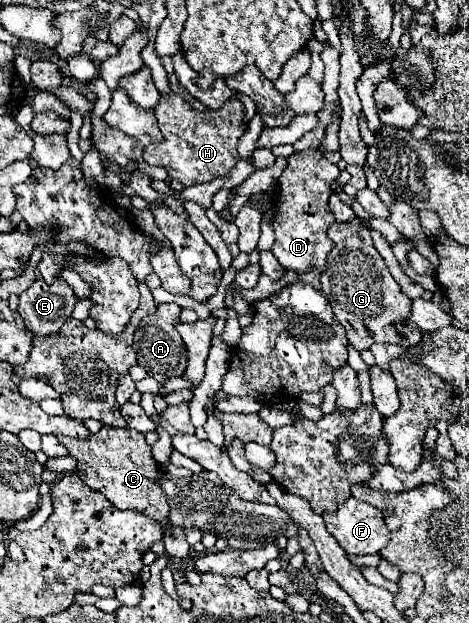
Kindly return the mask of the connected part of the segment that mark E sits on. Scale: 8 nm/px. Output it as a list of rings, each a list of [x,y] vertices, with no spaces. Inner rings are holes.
[[[56,277],[52,283],[36,279],[34,285],[20,295],[18,313],[36,335],[48,335],[62,329],[76,301],[74,289],[64,279]]]

